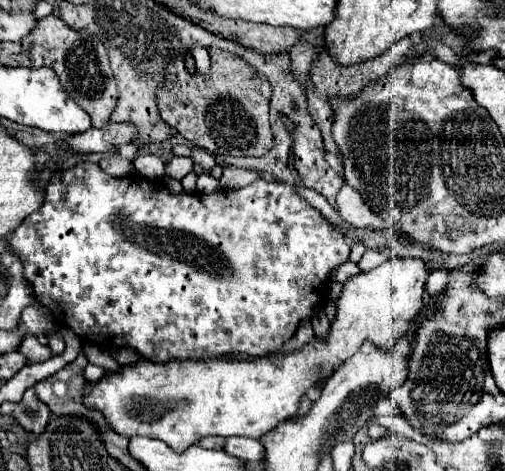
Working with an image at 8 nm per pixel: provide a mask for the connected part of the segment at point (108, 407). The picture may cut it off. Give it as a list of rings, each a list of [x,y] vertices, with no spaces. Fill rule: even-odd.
[[[391,257],[383,265],[359,273],[345,281],[343,293],[337,301],[337,317],[331,323],[331,331],[325,341],[313,339],[301,351],[289,355],[265,355],[251,361],[235,361],[235,359],[191,359],[191,361],[169,361],[169,363],[153,363],[147,359],[137,361],[135,365],[125,365],[121,371],[111,377],[103,377],[99,383],[89,387],[85,395],[85,405],[99,409],[109,425],[125,437],[147,435],[157,437],[175,451],[183,451],[185,447],[197,443],[207,435],[245,435],[245,437],[263,437],[281,421],[293,417],[297,413],[297,399],[307,393],[321,377],[327,377],[335,371],[335,367],[349,359],[363,341],[373,341],[377,347],[389,351],[399,335],[403,335],[409,327],[409,321],[417,315],[417,309],[423,305],[425,281],[429,277],[429,267],[423,259],[415,257]]]

